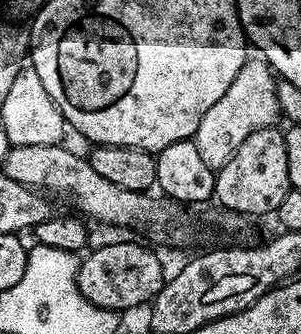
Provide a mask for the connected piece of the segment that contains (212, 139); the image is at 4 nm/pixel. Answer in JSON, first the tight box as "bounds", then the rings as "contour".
{"bounds":[194,56,281,170],"contour":[[[259,56],[249,57],[242,64],[238,76],[234,76],[234,84],[226,88],[222,100],[202,116],[202,124],[198,124],[194,135],[194,141],[198,152],[202,152],[202,160],[210,164],[212,169],[221,170],[238,152],[238,144],[250,136],[250,132],[258,132],[258,128],[276,126],[281,121],[280,105],[278,104],[278,92],[276,84],[278,78],[271,66]]]}

